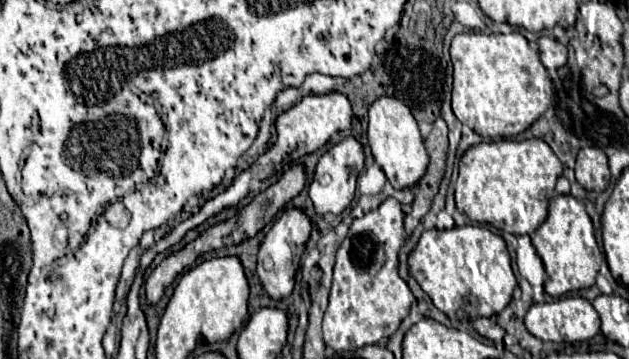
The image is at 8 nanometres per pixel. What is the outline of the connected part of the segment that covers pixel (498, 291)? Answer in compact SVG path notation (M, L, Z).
M483 225L424 231L408 255L408 271L450 321L474 321L500 313L510 303L516 287L504 239Z

